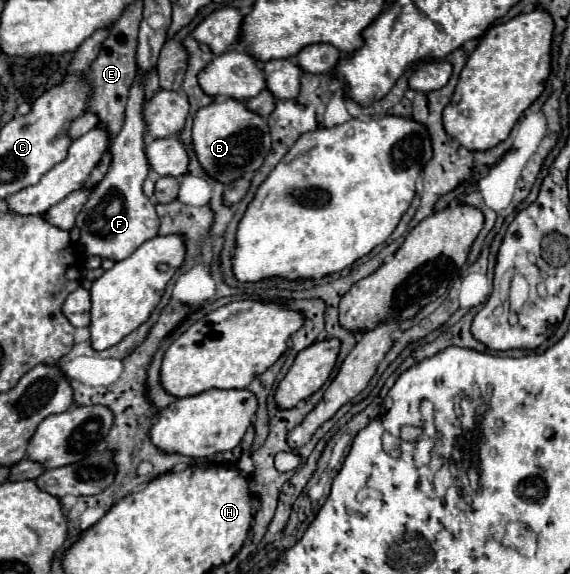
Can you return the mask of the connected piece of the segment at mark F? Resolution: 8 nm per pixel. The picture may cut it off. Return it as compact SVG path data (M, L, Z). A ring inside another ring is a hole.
M134 82L126 104L124 126L110 146L112 162L104 178L94 186L90 198L76 216L76 226L80 228L78 244L86 257L99 256L102 260L112 258L114 262L118 262L158 234L160 218L154 210L152 200L142 192L142 184L148 176L148 162L144 156L142 104L144 104L144 88L140 82Z

